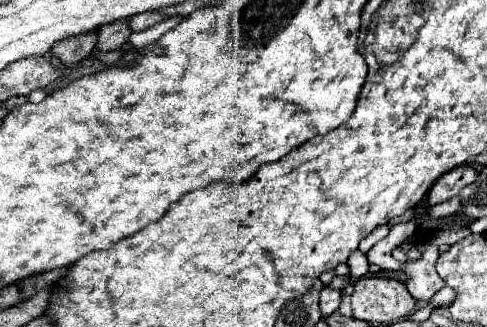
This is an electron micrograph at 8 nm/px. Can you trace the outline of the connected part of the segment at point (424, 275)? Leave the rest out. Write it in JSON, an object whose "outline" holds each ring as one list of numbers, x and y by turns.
{"outline":[[430,244,420,256,420,260,402,264,402,268,398,268,410,276,406,286,412,296,416,296,416,300,422,304,428,302,444,286,444,280,436,272,436,260,439,256,439,247]]}

